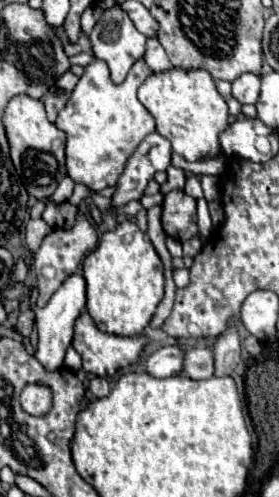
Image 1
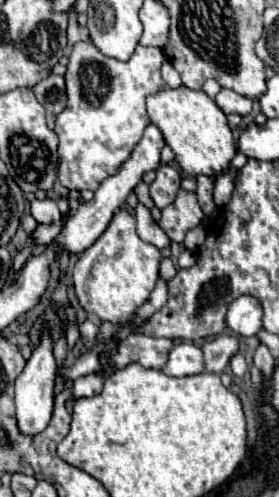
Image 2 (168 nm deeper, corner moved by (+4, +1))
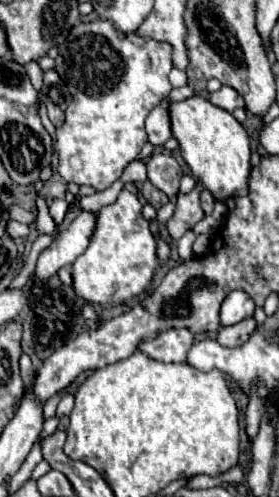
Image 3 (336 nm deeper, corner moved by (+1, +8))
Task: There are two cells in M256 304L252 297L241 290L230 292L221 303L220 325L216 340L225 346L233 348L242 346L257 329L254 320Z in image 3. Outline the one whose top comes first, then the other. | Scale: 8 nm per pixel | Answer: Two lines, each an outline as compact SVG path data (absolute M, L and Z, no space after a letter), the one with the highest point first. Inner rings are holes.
M241 290L230 292L221 303L220 325L231 326L238 324L246 318L254 317L256 304L252 297Z
M254 317L246 318L238 324L231 326L221 326L218 329L216 340L225 346L225 348L233 348L242 346L246 340L249 340L253 331L257 329Z

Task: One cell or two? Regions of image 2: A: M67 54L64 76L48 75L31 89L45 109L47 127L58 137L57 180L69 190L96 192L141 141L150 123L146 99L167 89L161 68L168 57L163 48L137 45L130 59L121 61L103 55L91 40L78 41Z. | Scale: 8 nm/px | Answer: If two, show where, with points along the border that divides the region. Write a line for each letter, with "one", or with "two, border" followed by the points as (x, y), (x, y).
A: two, border (64, 76), (66, 104), (55, 117), (53, 129)

